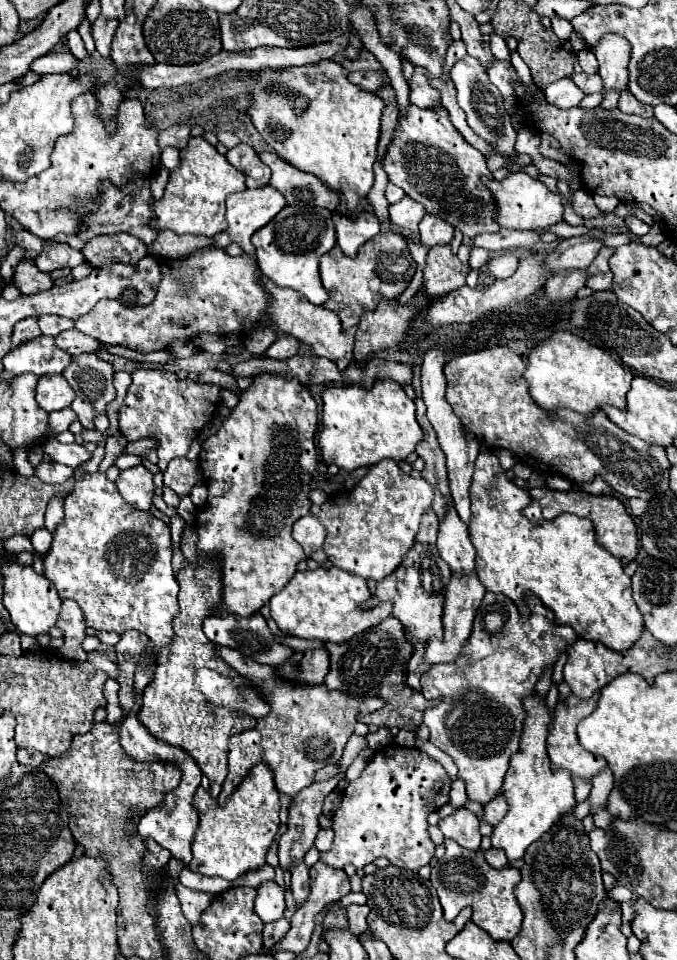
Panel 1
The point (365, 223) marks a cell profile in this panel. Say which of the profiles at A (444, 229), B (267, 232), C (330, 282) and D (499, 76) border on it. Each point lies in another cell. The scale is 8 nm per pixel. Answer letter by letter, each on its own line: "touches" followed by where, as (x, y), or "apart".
A: apart
B: touches (334, 228)
C: touches (359, 247)
D: apart

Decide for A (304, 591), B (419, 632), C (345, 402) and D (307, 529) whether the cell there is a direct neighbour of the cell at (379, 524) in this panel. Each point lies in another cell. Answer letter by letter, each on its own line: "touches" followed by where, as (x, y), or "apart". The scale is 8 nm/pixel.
A: touches (350, 572)
B: touches (398, 565)
C: touches (383, 459)
D: touches (325, 530)

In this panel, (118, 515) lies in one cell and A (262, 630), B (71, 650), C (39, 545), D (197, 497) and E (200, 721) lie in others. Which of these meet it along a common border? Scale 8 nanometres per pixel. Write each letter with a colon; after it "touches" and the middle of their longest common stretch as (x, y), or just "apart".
A: apart
B: touches (79, 607)
C: touches (50, 545)
D: apart
E: touches (171, 638)

